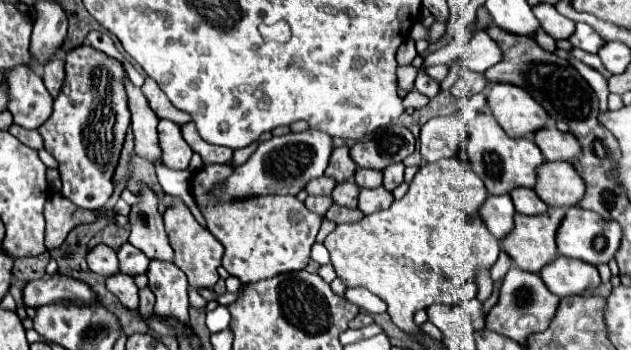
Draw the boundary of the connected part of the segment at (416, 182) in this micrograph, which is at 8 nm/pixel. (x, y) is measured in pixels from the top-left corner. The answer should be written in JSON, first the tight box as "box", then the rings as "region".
{"box":[324,158,500,334],"region":[[[444,158],[436,164],[420,166],[410,188],[402,200],[394,200],[388,210],[364,216],[356,224],[338,224],[332,234],[324,240],[324,246],[330,250],[332,266],[336,276],[348,288],[368,288],[378,294],[388,304],[388,314],[400,330],[408,334],[418,332],[412,316],[420,308],[430,304],[462,304],[476,296],[474,272],[478,268],[490,268],[498,254],[500,242],[488,232],[478,210],[486,202],[488,192],[484,182],[458,158]]]}

